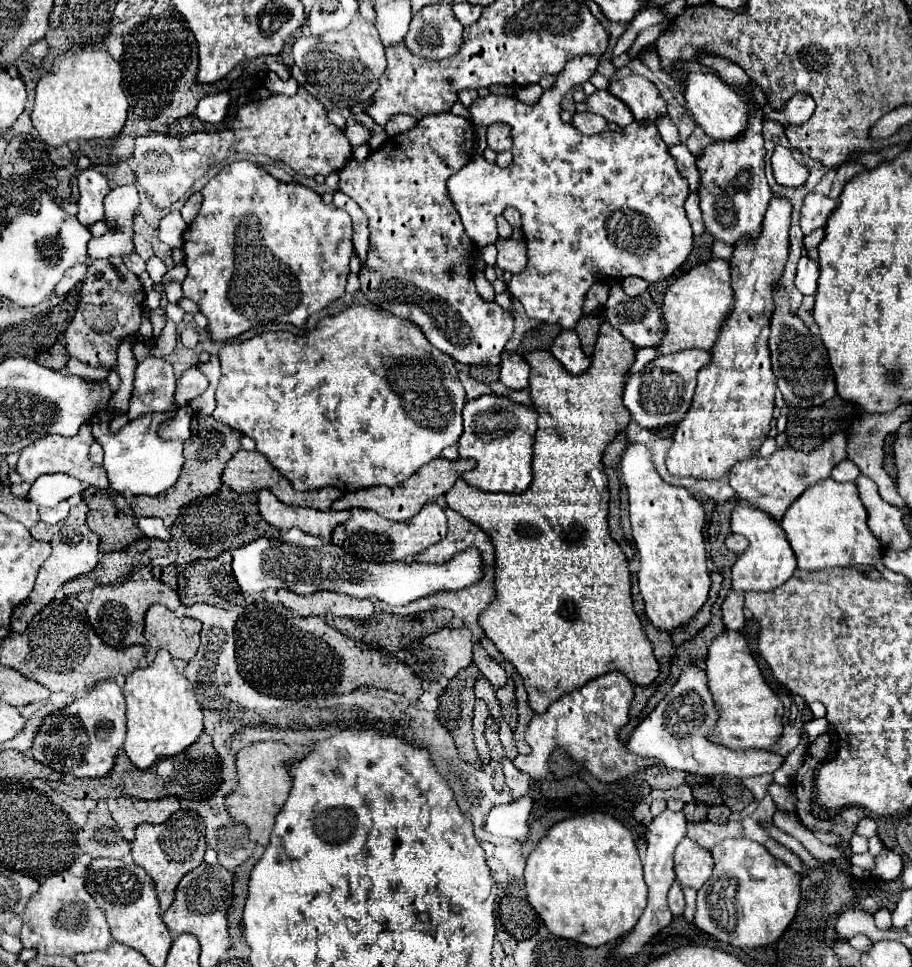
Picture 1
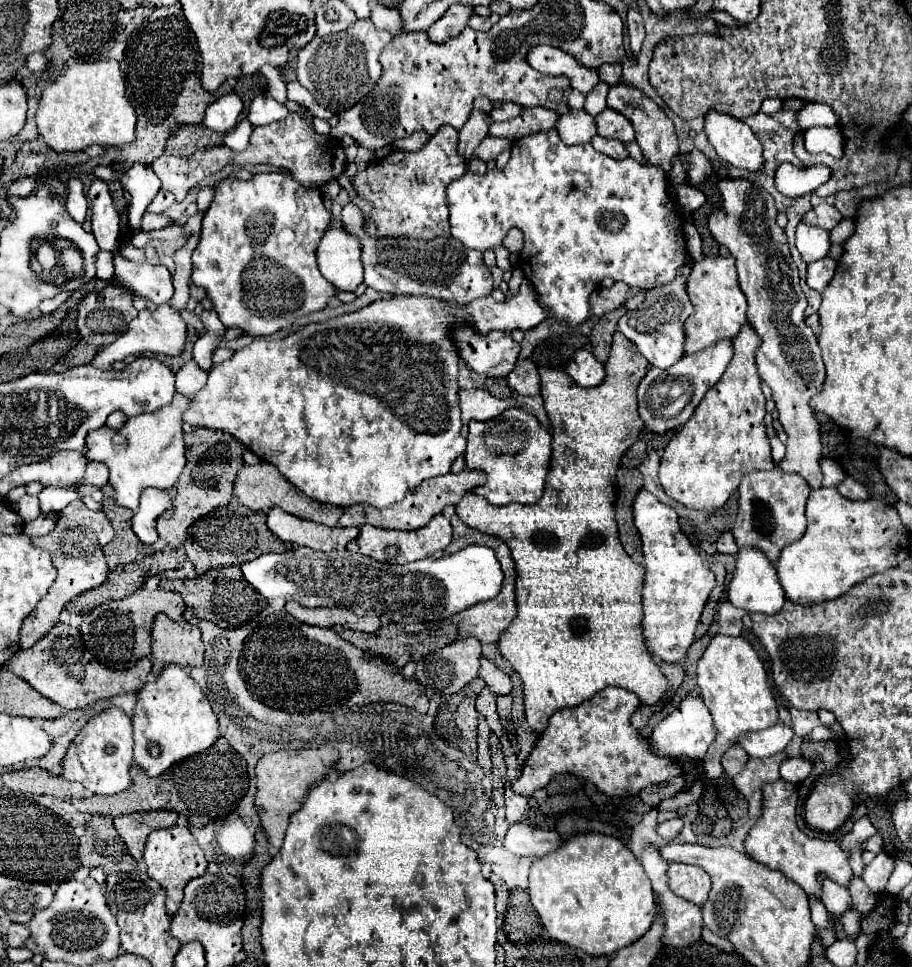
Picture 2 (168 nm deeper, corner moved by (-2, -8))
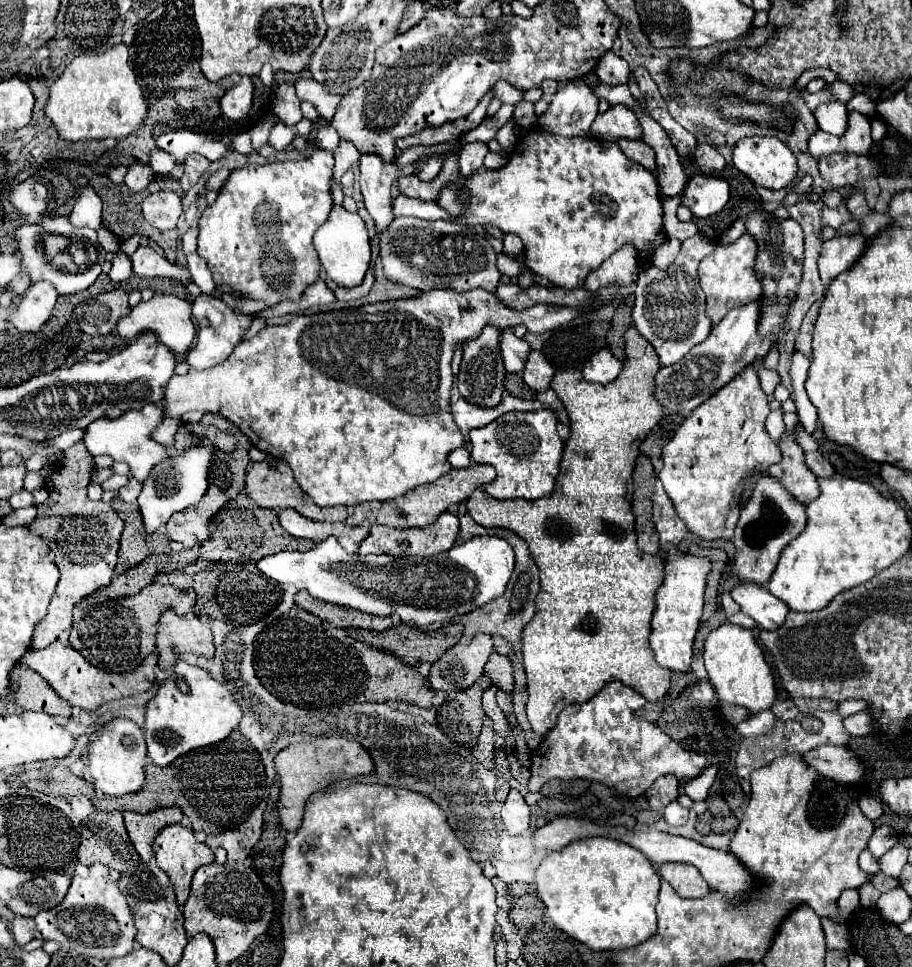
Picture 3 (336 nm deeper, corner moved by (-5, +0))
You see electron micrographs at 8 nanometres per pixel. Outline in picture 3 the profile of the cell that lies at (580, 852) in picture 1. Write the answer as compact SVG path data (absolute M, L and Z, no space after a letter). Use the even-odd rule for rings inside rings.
M586 837L572 841L558 853L548 853L548 857L536 869L536 887L538 897L546 905L548 917L554 919L554 925L594 951L628 949L646 941L656 931L656 903L660 881L654 865L646 859L644 853L638 853L634 847L616 839Z

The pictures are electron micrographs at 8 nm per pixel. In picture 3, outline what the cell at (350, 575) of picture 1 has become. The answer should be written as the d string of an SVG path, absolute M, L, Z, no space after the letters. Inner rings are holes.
M326 537L310 551L284 551L256 561L258 569L276 581L294 581L312 597L352 607L360 613L398 615L406 625L428 625L464 615L506 589L514 569L514 551L500 537L472 537L436 557L392 557L346 553L334 537Z

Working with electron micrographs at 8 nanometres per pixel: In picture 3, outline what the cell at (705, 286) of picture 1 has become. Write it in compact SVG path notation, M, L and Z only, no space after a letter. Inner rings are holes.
M746 233L730 245L716 245L716 249L700 261L698 277L702 291L706 293L706 315L712 321L712 327L718 325L730 309L736 309L742 303L756 301L762 293L758 277L754 273L754 259L756 259L756 243Z

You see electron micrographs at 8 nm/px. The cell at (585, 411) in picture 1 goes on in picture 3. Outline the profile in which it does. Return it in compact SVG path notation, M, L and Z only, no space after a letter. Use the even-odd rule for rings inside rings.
M628 327L628 331L624 333L624 351L626 351L626 359L624 359L624 367L622 373L608 385L594 385L584 381L580 369L557 370L556 375L550 381L550 387L556 391L558 399L564 403L566 413L570 417L570 437L564 443L564 453L562 453L562 461L560 461L560 473L556 477L556 485L554 485L554 493L550 497L544 499L536 499L536 501L526 501L526 499L508 499L508 501L500 501L494 497L488 497L484 489L476 489L468 501L468 513L470 517L484 527L504 527L514 531L518 537L522 537L532 553L534 563L538 565L540 571L540 593L538 593L538 601L536 601L536 613L534 617L528 621L528 625L522 631L522 655L524 655L524 669L526 669L526 677L528 677L528 705L526 705L526 715L528 721L532 723L532 729L538 735L546 735L550 727L556 725L556 717L564 707L570 707L574 703L586 703L592 695L596 695L606 683L610 681L622 681L624 685L636 689L646 701L658 701L666 695L668 687L670 687L670 671L662 669L656 661L654 661L654 651L650 649L648 643L648 635L650 635L650 617L654 611L654 593L662 583L664 577L664 557L662 555L646 555L638 549L636 545L636 533L634 533L634 515L630 511L630 503L626 503L626 489L628 483L632 479L632 471L634 471L634 461L638 457L638 447L642 443L642 439L652 431L652 427L662 419L662 407L660 403L654 399L652 391L654 391L654 375L660 369L660 361L658 355L654 353L652 345L648 345L646 339L642 339L642 335L638 333L636 327Z

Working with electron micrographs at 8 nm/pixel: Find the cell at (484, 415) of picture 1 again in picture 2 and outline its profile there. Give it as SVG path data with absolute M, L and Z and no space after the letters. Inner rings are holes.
M507 409L489 421L471 421L467 433L465 463L469 469L487 473L487 483L473 489L491 505L537 503L543 495L545 475L551 461L551 435L539 425L537 417L523 409Z

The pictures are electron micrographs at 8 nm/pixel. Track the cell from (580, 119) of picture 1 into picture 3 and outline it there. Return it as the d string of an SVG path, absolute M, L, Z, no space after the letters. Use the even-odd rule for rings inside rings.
M622 139L622 141L616 141L616 143L618 143L618 147L622 149L622 153L624 153L626 157L630 157L632 161L640 163L640 165L646 167L648 171L654 171L654 169L656 169L654 151L652 151L646 143L642 143L640 139L638 139L638 141L626 141L626 139Z

